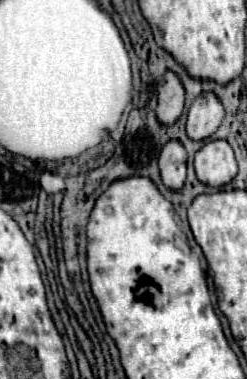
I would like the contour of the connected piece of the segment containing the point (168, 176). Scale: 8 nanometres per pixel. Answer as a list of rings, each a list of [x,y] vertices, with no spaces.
[[[170,140],[164,144],[160,152],[160,174],[168,188],[178,190],[186,180],[186,148],[178,140]]]

